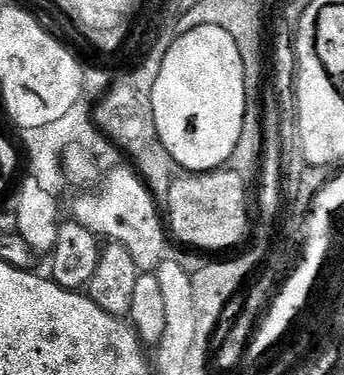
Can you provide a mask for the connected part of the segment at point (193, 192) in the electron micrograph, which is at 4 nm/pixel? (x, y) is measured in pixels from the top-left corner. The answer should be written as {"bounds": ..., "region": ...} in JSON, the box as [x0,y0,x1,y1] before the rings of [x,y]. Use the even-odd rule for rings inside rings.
{"bounds":[166,168,249,250],"region":[[[221,168],[185,178],[188,178],[185,182],[173,181],[166,199],[166,222],[175,241],[177,238],[200,250],[228,250],[244,237],[249,237],[248,190],[244,187],[247,186],[246,180],[240,173],[231,168]]]}

